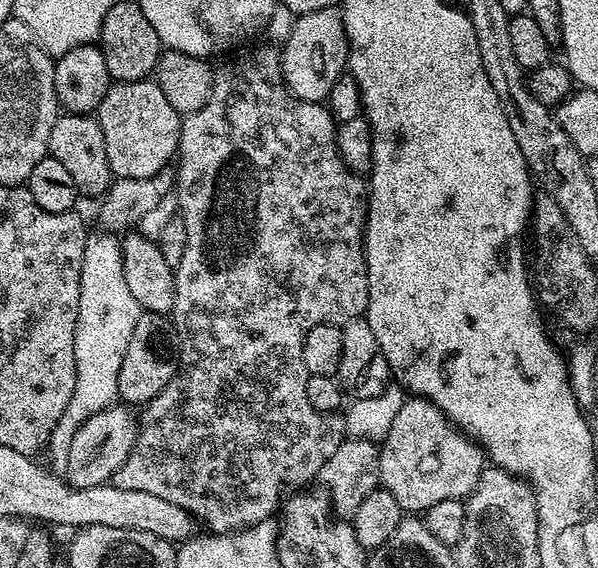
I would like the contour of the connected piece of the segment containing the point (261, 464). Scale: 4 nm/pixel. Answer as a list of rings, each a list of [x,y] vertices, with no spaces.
[[[265,45],[258,47],[257,50],[250,51],[249,54],[242,55],[241,58],[234,59],[233,62],[226,63],[221,70],[217,69],[212,75],[212,91],[204,107],[198,112],[187,115],[180,123],[180,148],[178,151],[180,167],[176,170],[174,193],[176,195],[178,215],[185,221],[186,248],[182,254],[181,262],[174,268],[176,295],[174,296],[174,304],[170,315],[170,321],[176,325],[176,338],[180,341],[180,358],[178,357],[176,375],[172,377],[170,384],[166,384],[166,388],[162,388],[162,392],[158,392],[158,396],[154,396],[154,400],[150,400],[143,407],[142,413],[144,415],[141,413],[138,418],[138,433],[134,448],[130,452],[130,456],[122,464],[122,468],[118,468],[118,472],[114,472],[111,480],[111,485],[118,488],[126,488],[134,492],[150,492],[150,496],[162,496],[162,500],[170,500],[170,504],[178,504],[178,508],[190,512],[201,527],[209,526],[207,529],[213,534],[233,534],[235,530],[245,530],[259,522],[269,521],[279,511],[286,491],[289,488],[303,487],[307,483],[304,482],[307,478],[315,479],[319,475],[322,464],[326,464],[326,460],[330,460],[330,456],[334,456],[334,451],[338,449],[338,444],[344,442],[346,427],[343,417],[339,413],[320,414],[311,407],[310,400],[307,399],[306,384],[308,383],[309,373],[306,363],[302,360],[302,346],[305,344],[306,335],[310,332],[310,329],[325,325],[341,327],[352,319],[363,317],[368,308],[368,273],[366,272],[366,260],[364,259],[364,221],[368,219],[368,187],[365,179],[359,173],[349,170],[336,150],[338,123],[332,117],[332,111],[328,109],[327,105],[318,102],[304,102],[300,98],[292,97],[288,92],[288,87],[284,84],[284,73],[280,67],[280,50],[275,45]]]

